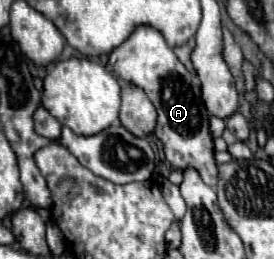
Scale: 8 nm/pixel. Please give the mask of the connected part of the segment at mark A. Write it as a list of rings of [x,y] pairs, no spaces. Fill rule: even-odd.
[[[138,25],[132,35],[108,55],[108,63],[120,79],[144,89],[148,99],[154,103],[158,111],[158,125],[154,133],[164,143],[164,155],[172,167],[180,171],[194,167],[202,181],[214,187],[218,183],[218,169],[214,161],[212,135],[208,131],[208,111],[200,95],[200,85],[194,83],[194,77],[178,61],[164,37],[150,25]]]

